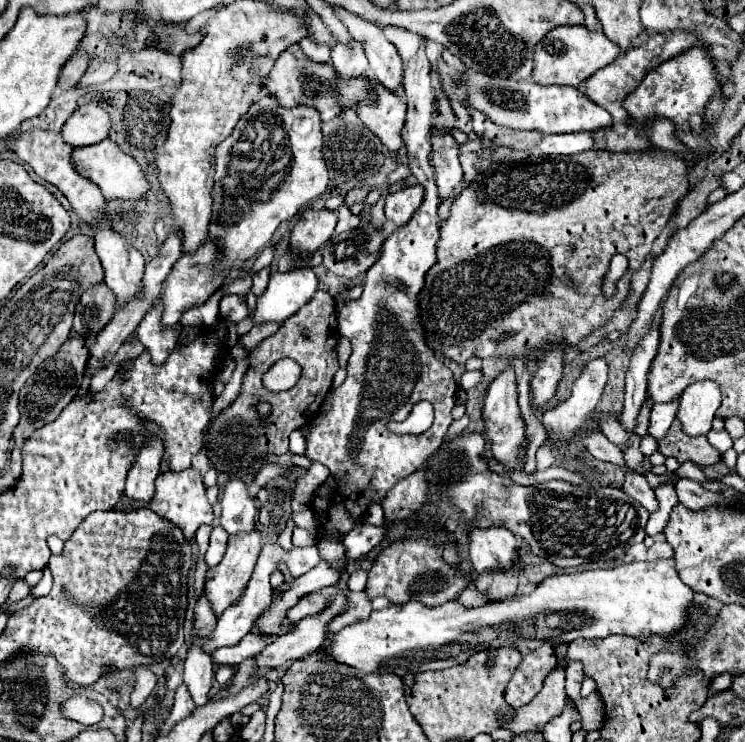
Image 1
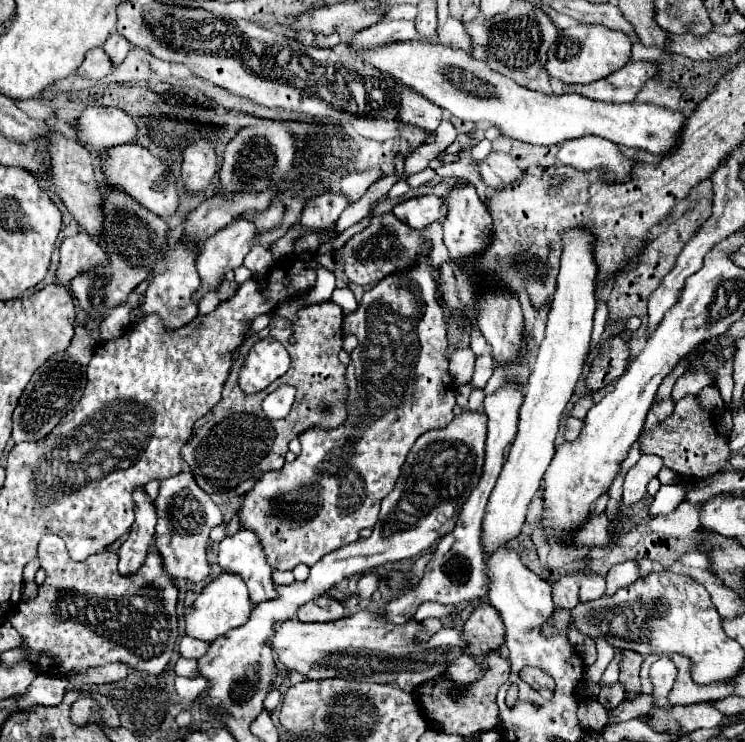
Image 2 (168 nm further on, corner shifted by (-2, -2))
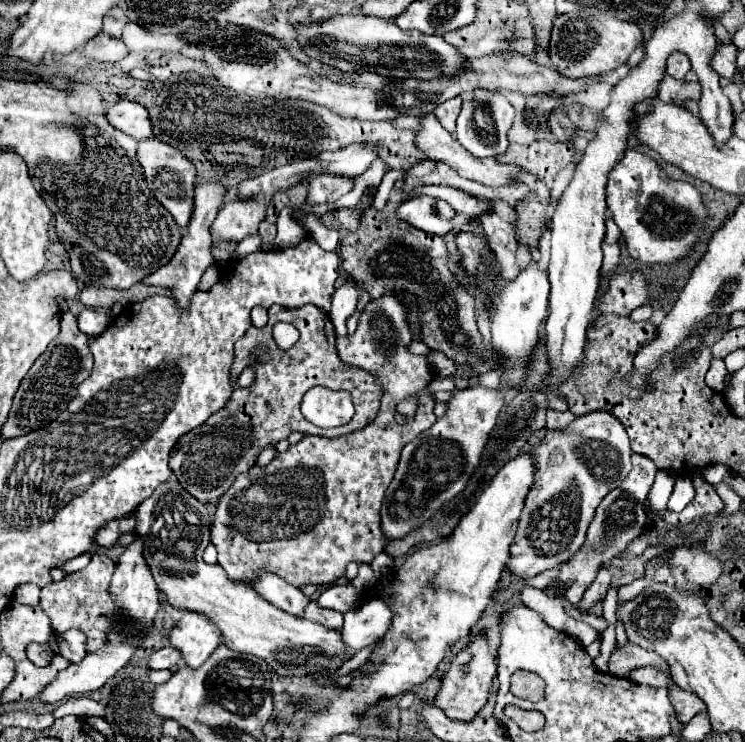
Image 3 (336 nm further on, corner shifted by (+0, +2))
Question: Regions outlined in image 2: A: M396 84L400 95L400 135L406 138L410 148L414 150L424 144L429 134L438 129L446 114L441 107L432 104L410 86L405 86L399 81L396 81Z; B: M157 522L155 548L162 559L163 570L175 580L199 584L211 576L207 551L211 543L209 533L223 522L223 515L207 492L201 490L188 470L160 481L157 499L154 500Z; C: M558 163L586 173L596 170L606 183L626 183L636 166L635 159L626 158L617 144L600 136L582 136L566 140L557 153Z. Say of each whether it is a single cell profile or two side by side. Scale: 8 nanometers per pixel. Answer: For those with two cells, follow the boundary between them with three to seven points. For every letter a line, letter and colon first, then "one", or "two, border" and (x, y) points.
A: two, border (401, 124), (405, 122), (408, 125), (422, 129), (428, 134)
B: one
C: one

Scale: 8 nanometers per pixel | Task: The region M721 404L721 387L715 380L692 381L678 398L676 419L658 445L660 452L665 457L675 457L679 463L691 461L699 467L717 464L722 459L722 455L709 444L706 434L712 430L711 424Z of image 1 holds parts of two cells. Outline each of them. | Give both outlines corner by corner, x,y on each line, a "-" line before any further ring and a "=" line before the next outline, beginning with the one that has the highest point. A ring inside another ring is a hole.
715,380
692,381
678,398
676,419
687,436
706,435
722,404
721,387
=
674,419
658,449
665,457
673,456
679,463
691,461
699,467
713,466
722,459
722,455
709,444
706,435
687,436
677,419

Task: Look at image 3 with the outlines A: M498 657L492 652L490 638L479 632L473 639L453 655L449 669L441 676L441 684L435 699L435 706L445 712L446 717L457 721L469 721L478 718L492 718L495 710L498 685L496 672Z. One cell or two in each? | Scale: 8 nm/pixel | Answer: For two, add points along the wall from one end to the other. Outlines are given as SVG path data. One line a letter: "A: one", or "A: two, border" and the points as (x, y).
A: two, border (495, 683), (486, 700), (476, 716)

